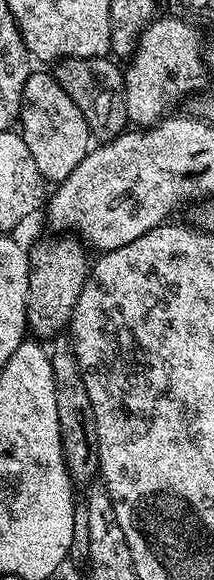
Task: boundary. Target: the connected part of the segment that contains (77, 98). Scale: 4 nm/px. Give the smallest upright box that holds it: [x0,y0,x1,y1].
[53,56,127,142]

